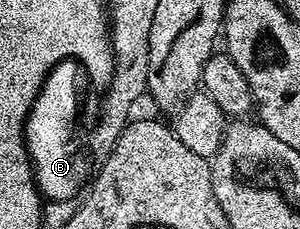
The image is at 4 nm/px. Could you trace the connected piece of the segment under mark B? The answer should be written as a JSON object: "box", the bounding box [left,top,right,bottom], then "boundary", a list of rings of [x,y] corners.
{"box":[25,59,89,204],"boundary":[[[77,59],[57,62],[45,77],[35,104],[25,121],[25,144],[33,165],[34,181],[42,197],[61,204],[73,200],[89,170],[89,156],[75,136],[79,114],[79,88],[77,82],[84,77],[84,69]]]}

